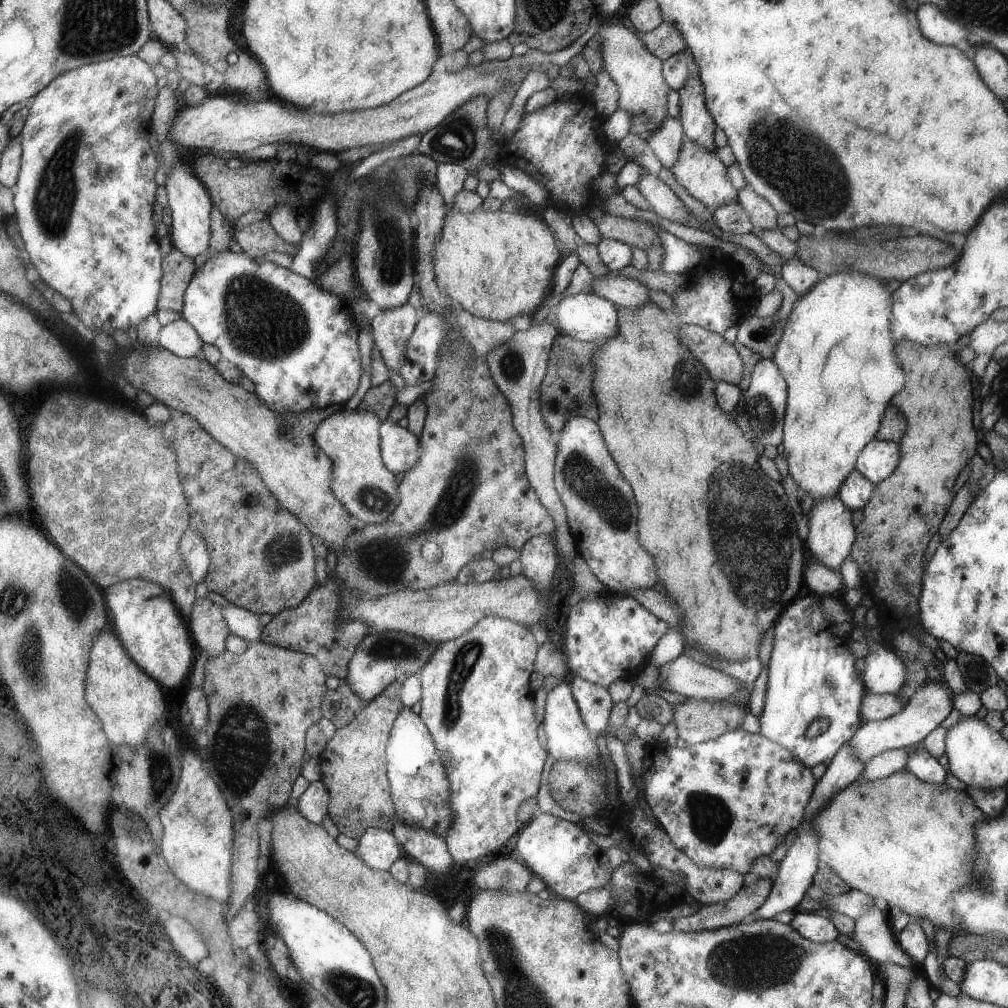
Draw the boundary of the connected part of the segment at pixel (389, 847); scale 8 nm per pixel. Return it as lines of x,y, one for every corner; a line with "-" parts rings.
370,827
358,841
357,855
378,871
388,871
396,860
404,856
404,849
392,831

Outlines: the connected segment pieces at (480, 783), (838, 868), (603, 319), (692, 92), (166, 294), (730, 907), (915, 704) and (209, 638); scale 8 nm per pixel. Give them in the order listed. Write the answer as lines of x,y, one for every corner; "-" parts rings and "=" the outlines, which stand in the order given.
488,615
482,617
462,636
438,644
438,646
438,650
419,672
422,687
419,715
432,733
442,760
446,760
445,768
448,772
451,786
450,804
454,814
456,814
456,820
454,820
454,824
449,828
448,834
443,839
446,841
447,849
453,860
463,864
464,862
470,862
470,860
476,860
476,858
482,858
482,856
488,856
488,854
496,854
508,842
508,838
512,838
516,832
520,831
520,828
523,828
523,824
520,824
517,817
518,807
525,800
536,797
536,792
538,792
540,774
542,774
544,762
548,758
546,750
540,746
540,740
538,740
538,720
536,720
536,714
534,714
534,700
530,696
532,694
530,678
532,678
532,672
534,672
534,660
536,660
538,644
536,644
536,640
534,640
534,636
532,636
532,632
528,627
516,624
514,621
=
900,771
894,774
889,774
882,780
868,780
862,775
844,788
840,792
834,793
816,812
813,816
813,829
819,836
819,862
820,866
828,866
848,884
851,889
859,890
860,892
869,894
875,900
879,900
886,908
898,907
905,913
908,913
913,920
923,916
929,918
936,930
944,928
954,935
967,934
965,929
962,929
958,924
953,913
952,897
953,892
960,890
962,887
973,887
974,884
979,884
979,879
974,877
967,868
969,862
977,857
977,838
975,835
975,824
982,819
985,819
985,814
974,804
973,798
966,790
959,791
952,789
946,783
931,783
925,780
920,780
915,774
910,771
=
584,291
573,295
564,294
555,304
556,310
553,313
561,334
574,337
576,340
602,344
606,338
616,336
620,330
618,306
596,293
=
695,69
690,73
685,85
677,91
680,107
677,116
682,123
686,138
694,140
704,148
716,151
717,123
705,103
705,85
701,81
700,72
=
173,248
165,258
165,278
161,280
157,308
174,311
179,315
183,309
183,296
196,272
194,261
180,249
=
754,876
747,878
741,890
721,903
701,905
687,917
680,917
674,928
685,931
711,931
759,918
757,913
772,890
772,880
=
931,681
925,686
918,687
912,698
908,699
900,714
879,721
864,721
849,740
855,752
855,758
865,764
877,754
887,750
912,747
923,742
932,730
942,724
942,721
952,712
953,690
943,681
=
208,595
197,598
190,616
190,630
200,650
208,652
209,658
225,651
232,630
225,619
224,608
216,605

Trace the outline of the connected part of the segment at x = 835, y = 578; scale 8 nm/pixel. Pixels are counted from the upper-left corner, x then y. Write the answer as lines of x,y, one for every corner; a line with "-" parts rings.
814,563
812,566
808,566
803,575
806,586
812,595
819,597
834,596
844,588
842,573
822,563

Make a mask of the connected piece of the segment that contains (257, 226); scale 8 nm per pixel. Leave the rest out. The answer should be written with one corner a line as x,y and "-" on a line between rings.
268,216
248,226
234,228
233,240
238,242
242,252
255,259
273,252
295,255
299,251
276,233

